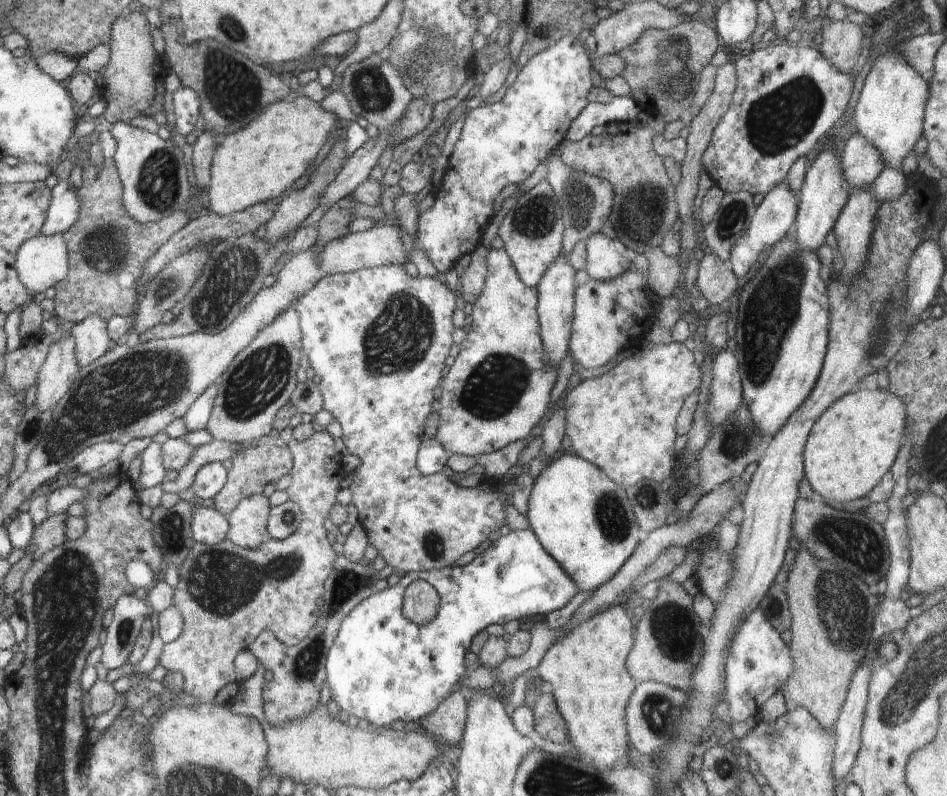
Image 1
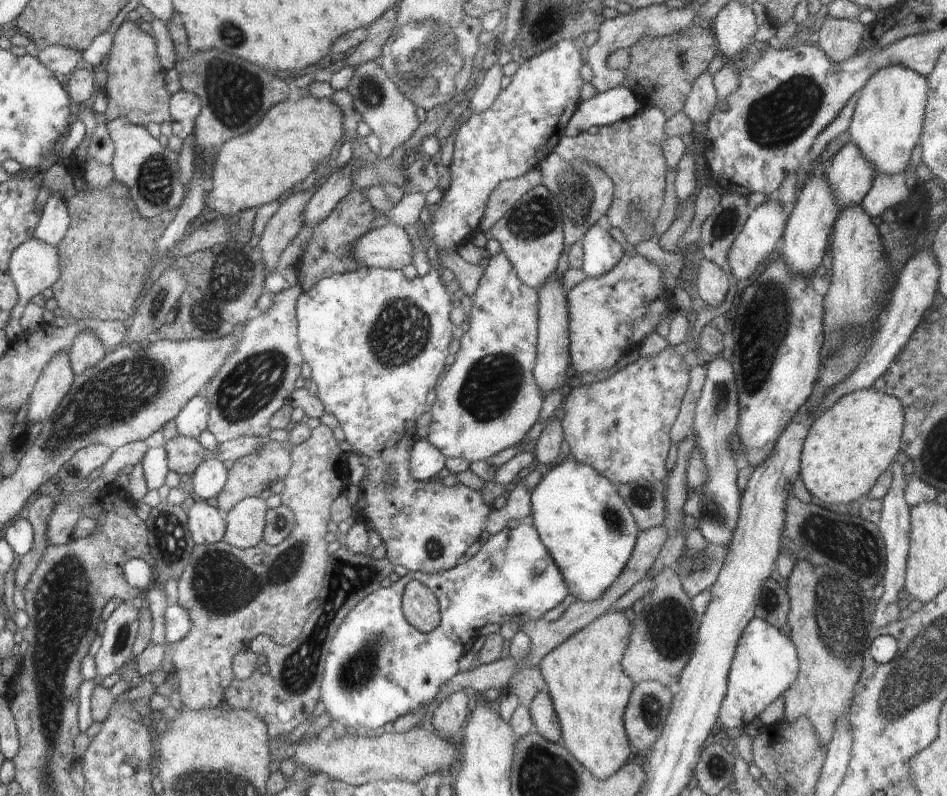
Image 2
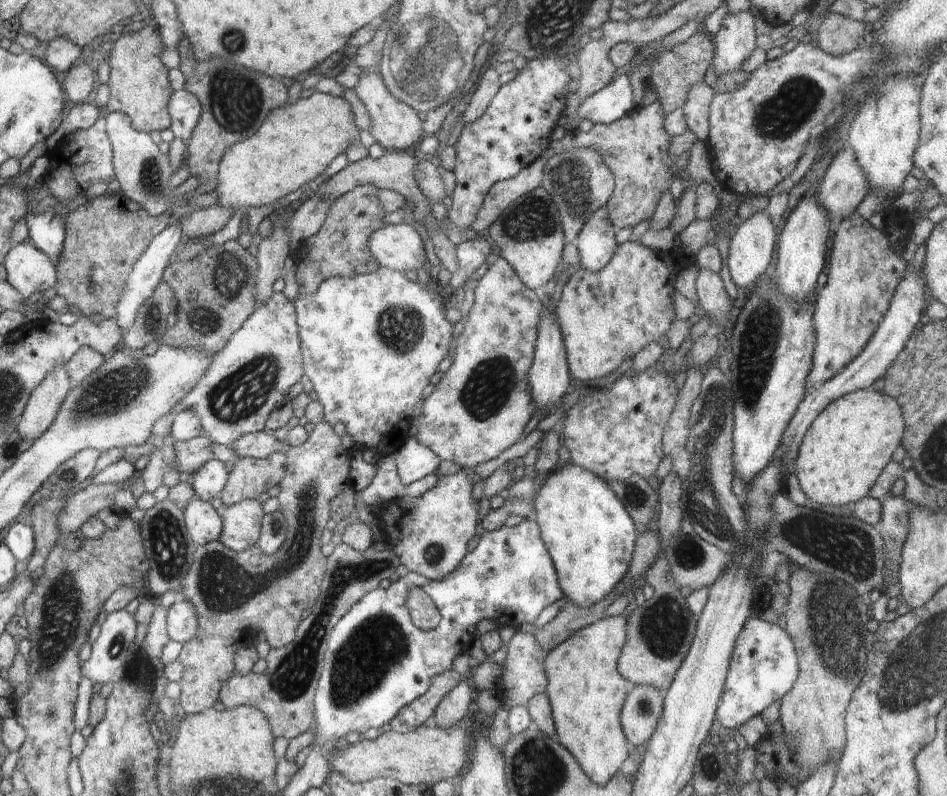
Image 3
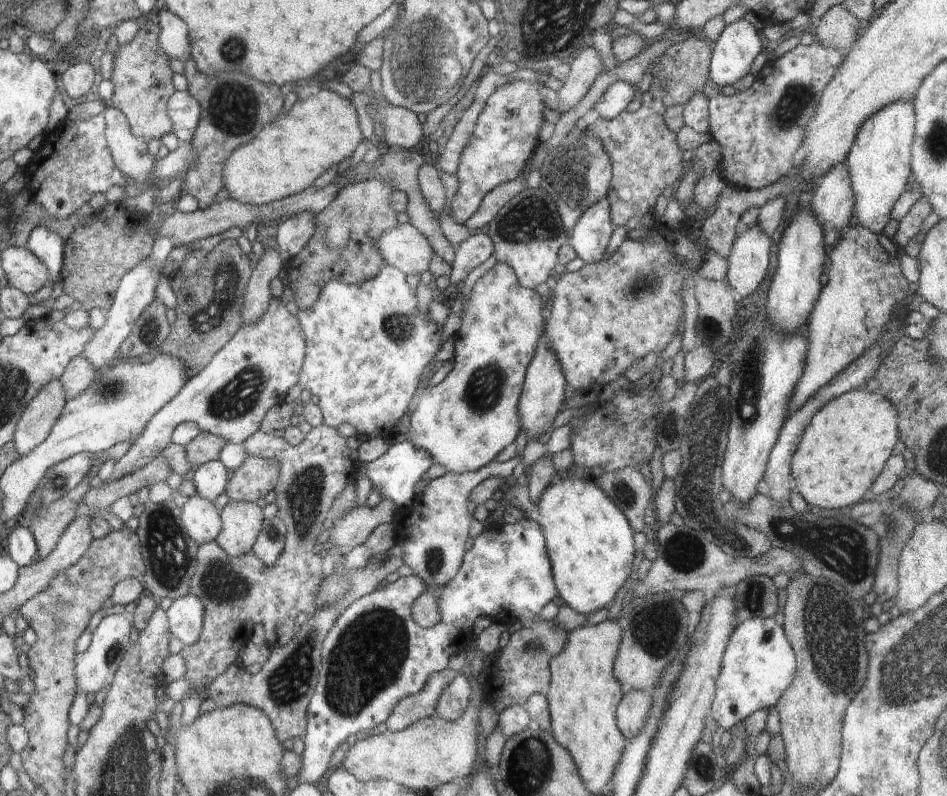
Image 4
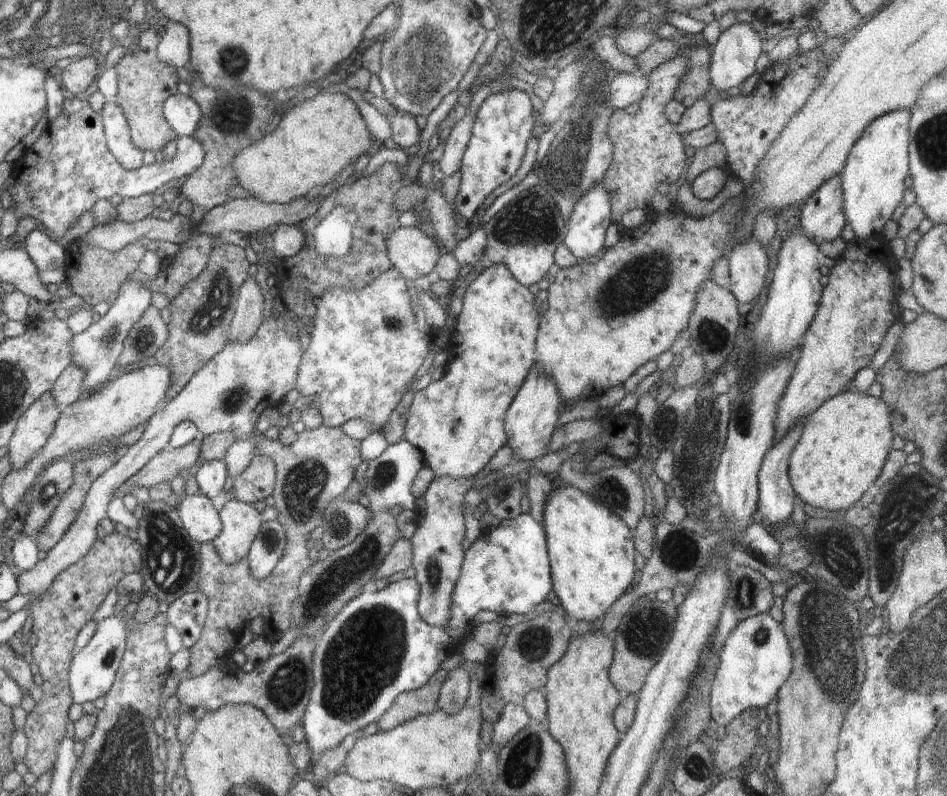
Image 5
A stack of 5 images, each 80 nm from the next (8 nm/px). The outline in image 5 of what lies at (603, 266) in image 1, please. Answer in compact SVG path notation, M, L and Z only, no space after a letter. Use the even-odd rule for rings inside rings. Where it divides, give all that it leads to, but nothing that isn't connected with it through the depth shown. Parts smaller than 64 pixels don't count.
M603 182L577 201L566 223L563 243L577 259L596 259L605 250L604 237L611 223L611 196Z

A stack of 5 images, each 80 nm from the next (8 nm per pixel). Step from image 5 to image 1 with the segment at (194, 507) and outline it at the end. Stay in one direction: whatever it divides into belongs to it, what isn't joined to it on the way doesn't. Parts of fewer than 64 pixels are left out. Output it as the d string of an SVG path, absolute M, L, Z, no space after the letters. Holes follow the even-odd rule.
M198 502L191 520L191 531L196 542L215 545L222 543L230 534L230 521L220 511L208 510Z

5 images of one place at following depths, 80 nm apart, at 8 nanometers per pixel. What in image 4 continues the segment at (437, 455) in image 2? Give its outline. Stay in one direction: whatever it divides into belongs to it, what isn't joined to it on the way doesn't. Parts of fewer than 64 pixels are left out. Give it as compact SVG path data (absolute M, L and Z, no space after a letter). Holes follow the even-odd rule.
M407 439L400 444L390 445L381 458L361 464L361 466L366 468L364 474L368 480L372 481L372 488L377 489L382 501L390 500L399 507L406 506L410 503L411 498L417 496L414 491L415 486L424 477L426 470L433 466L433 462L428 452L417 448L410 439Z

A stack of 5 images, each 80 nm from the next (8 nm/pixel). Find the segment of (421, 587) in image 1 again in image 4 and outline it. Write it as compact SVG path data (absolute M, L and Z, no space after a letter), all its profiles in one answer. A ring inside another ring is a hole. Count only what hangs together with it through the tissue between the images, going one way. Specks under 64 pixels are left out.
M518 456L508 462L491 461L478 471L462 474L447 473L432 479L419 495L411 498L406 506L399 506L398 517L392 523L396 527L396 542L404 548L404 564L410 566L414 574L426 584L426 590L412 604L412 619L422 626L433 626L441 620L442 610L438 596L442 588L458 574L466 557L466 540L470 534L473 514L470 514L470 492L489 477L511 480Z

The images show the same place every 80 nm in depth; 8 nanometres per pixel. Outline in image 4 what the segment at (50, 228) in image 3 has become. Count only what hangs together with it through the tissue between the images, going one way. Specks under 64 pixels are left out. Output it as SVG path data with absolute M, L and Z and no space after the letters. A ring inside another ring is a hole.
M36 226L30 232L25 247L44 264L51 282L61 281L60 274L64 266L63 240L56 232L51 232L44 226Z

